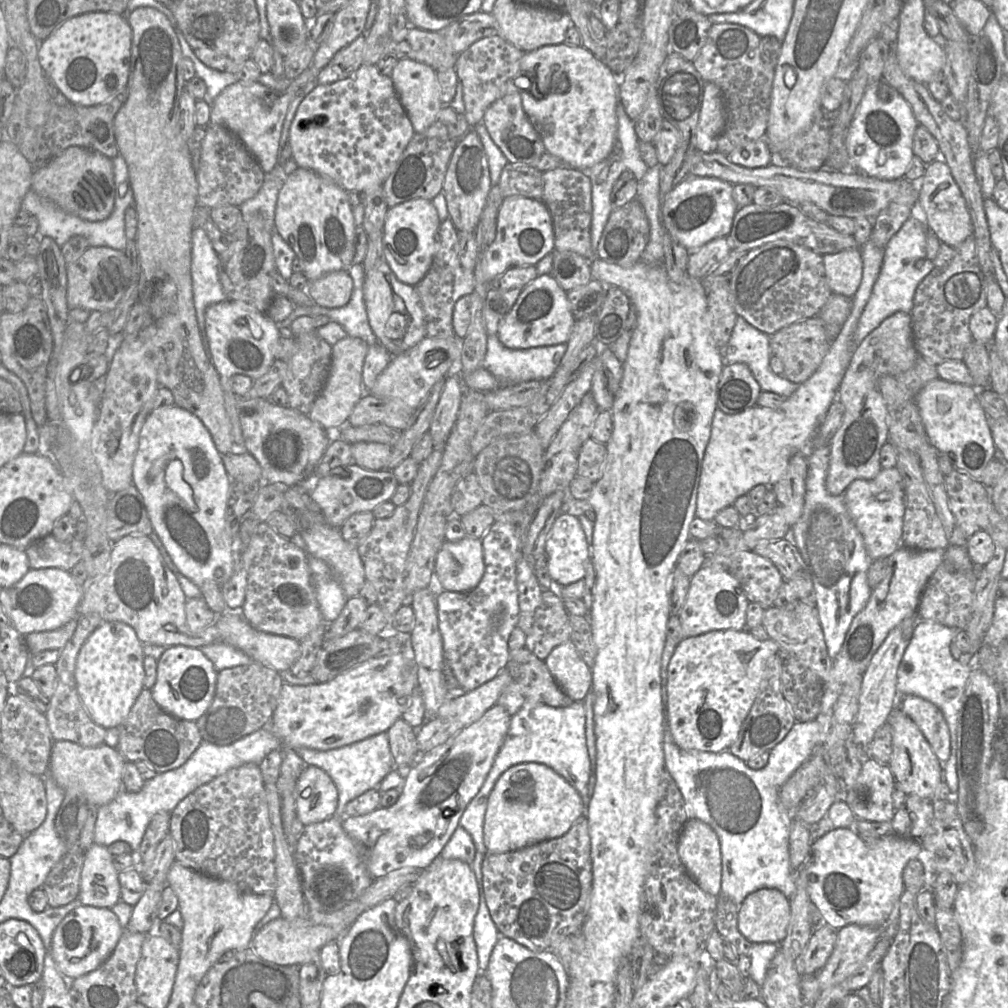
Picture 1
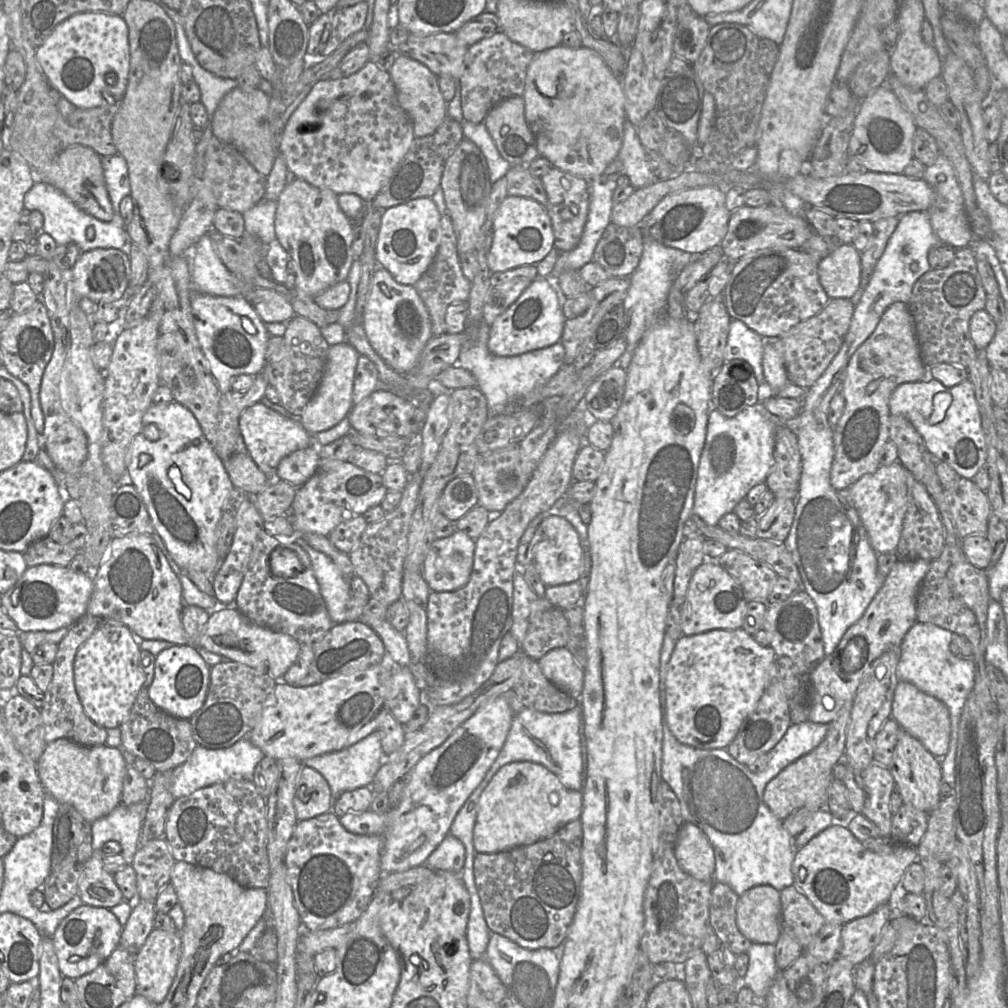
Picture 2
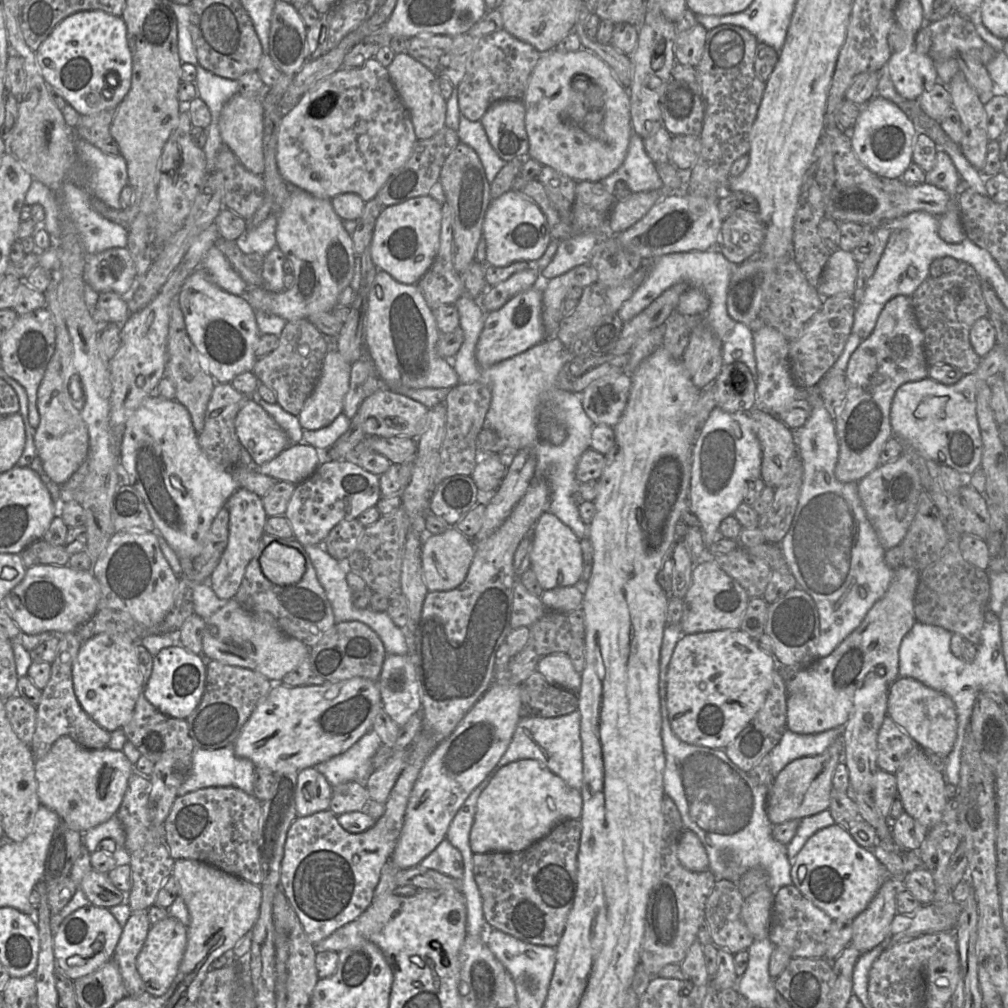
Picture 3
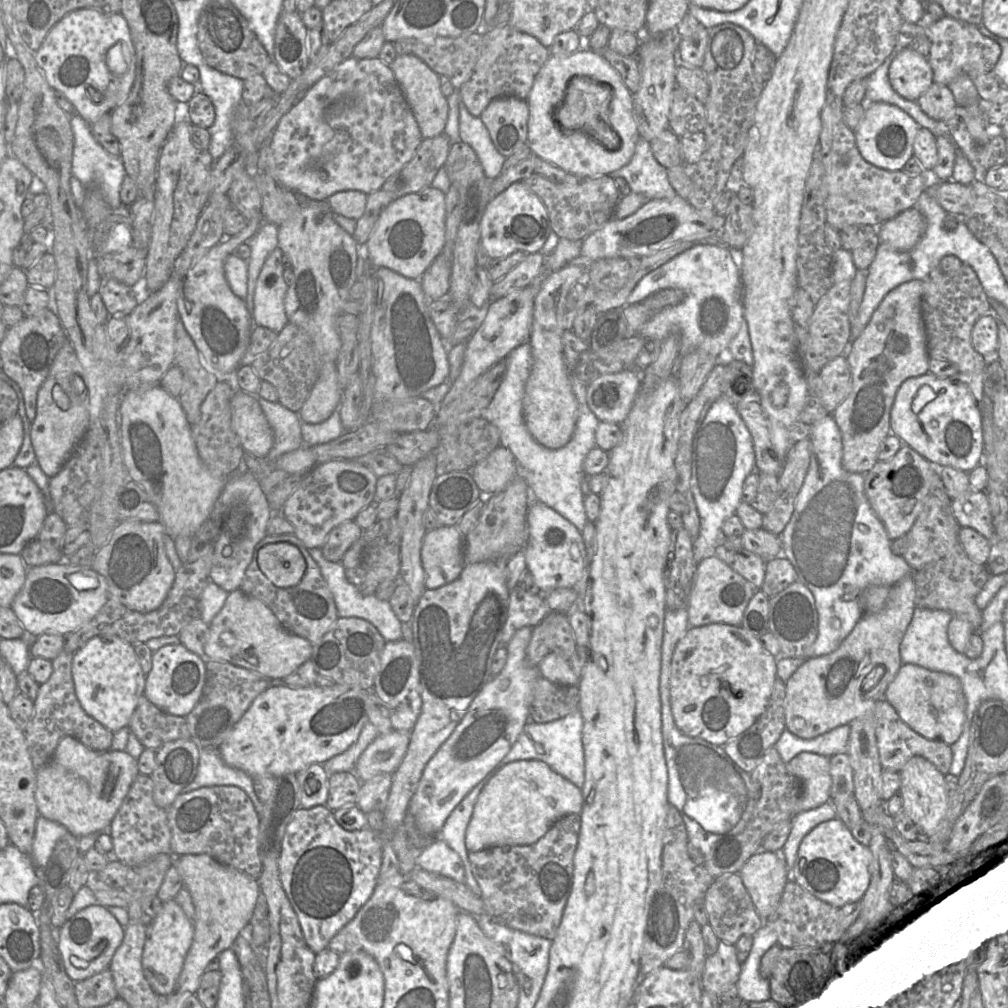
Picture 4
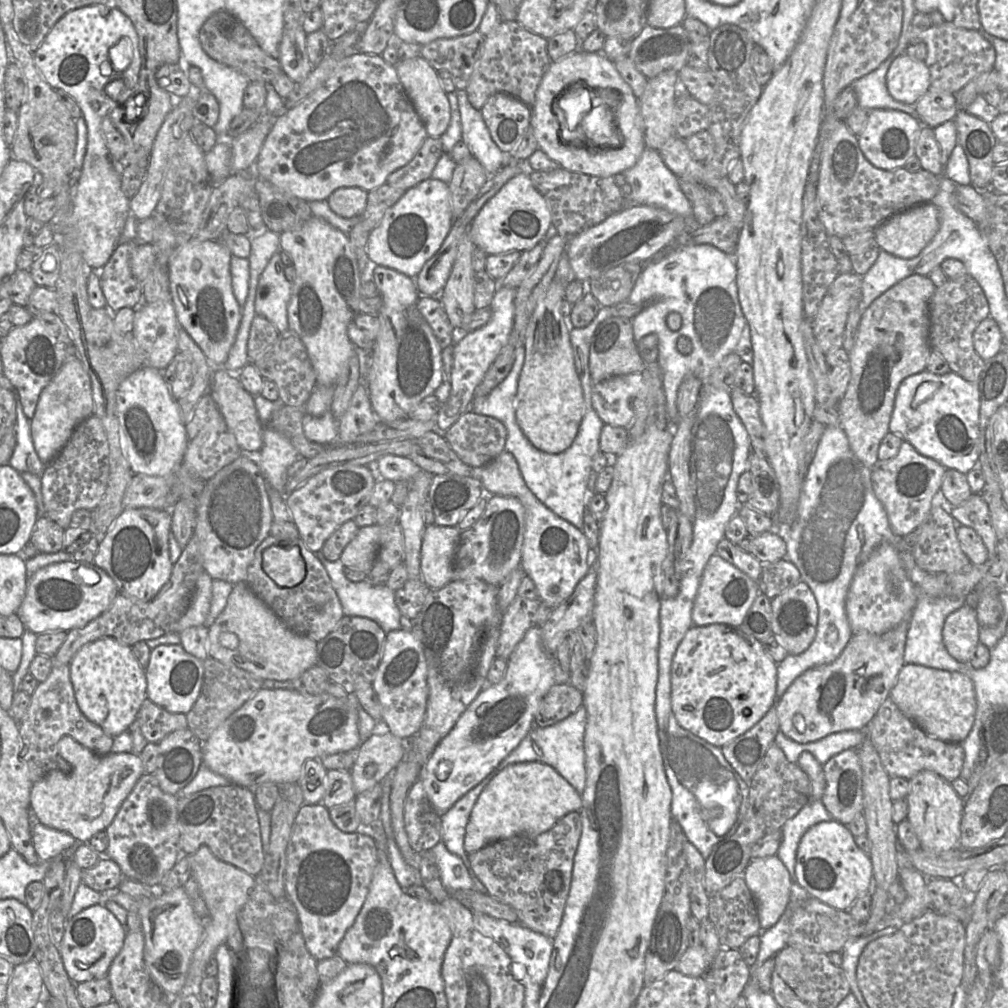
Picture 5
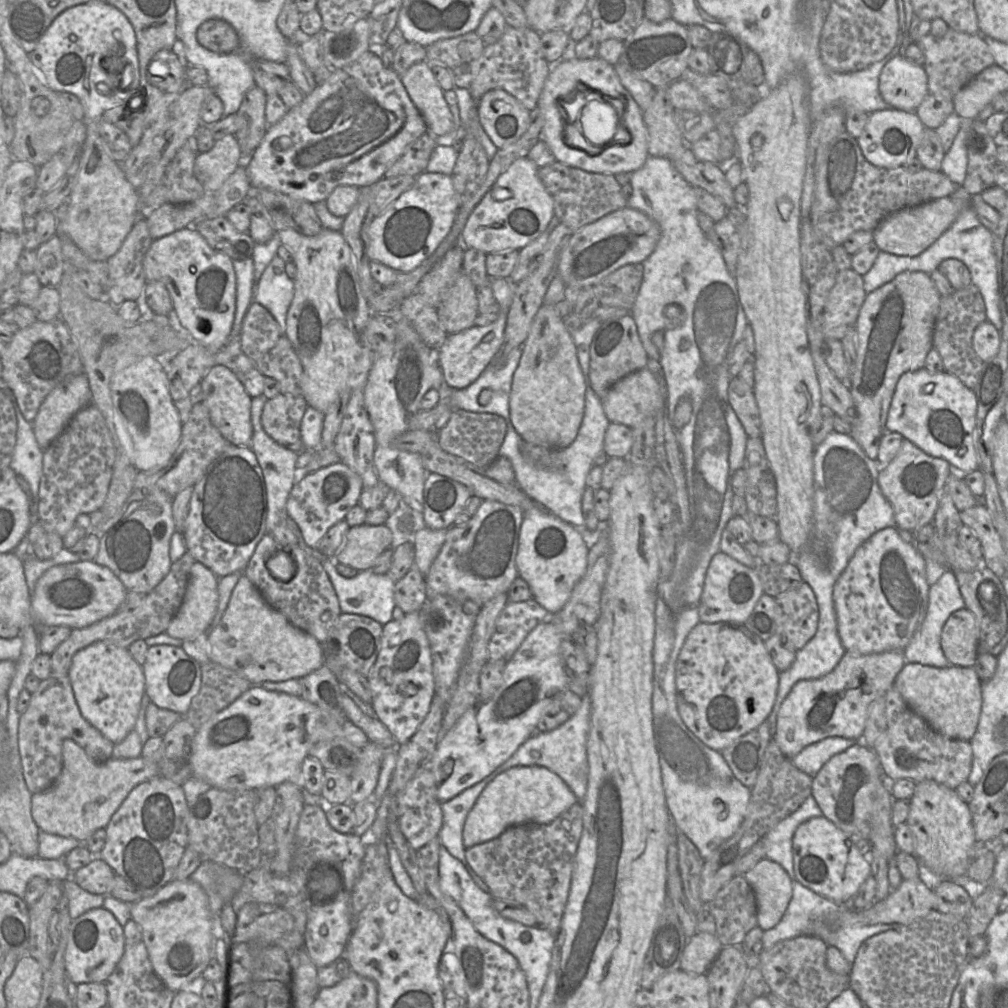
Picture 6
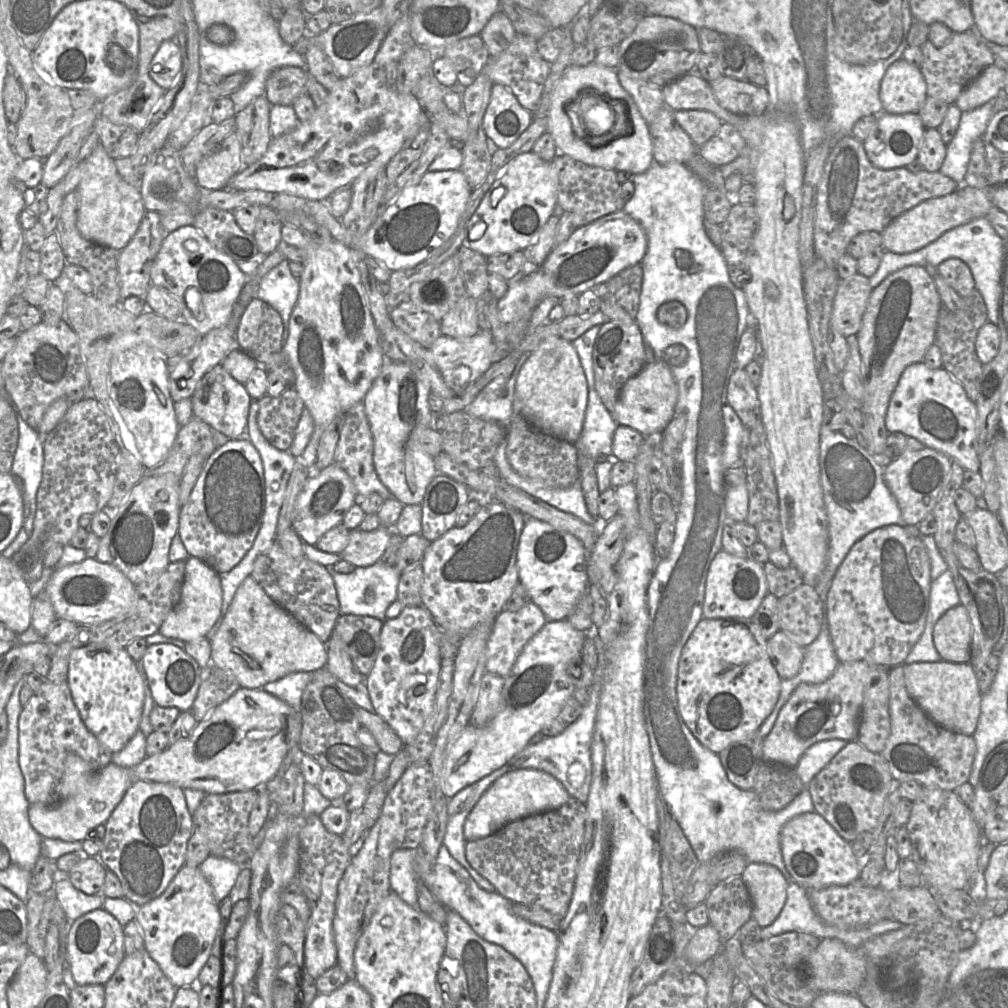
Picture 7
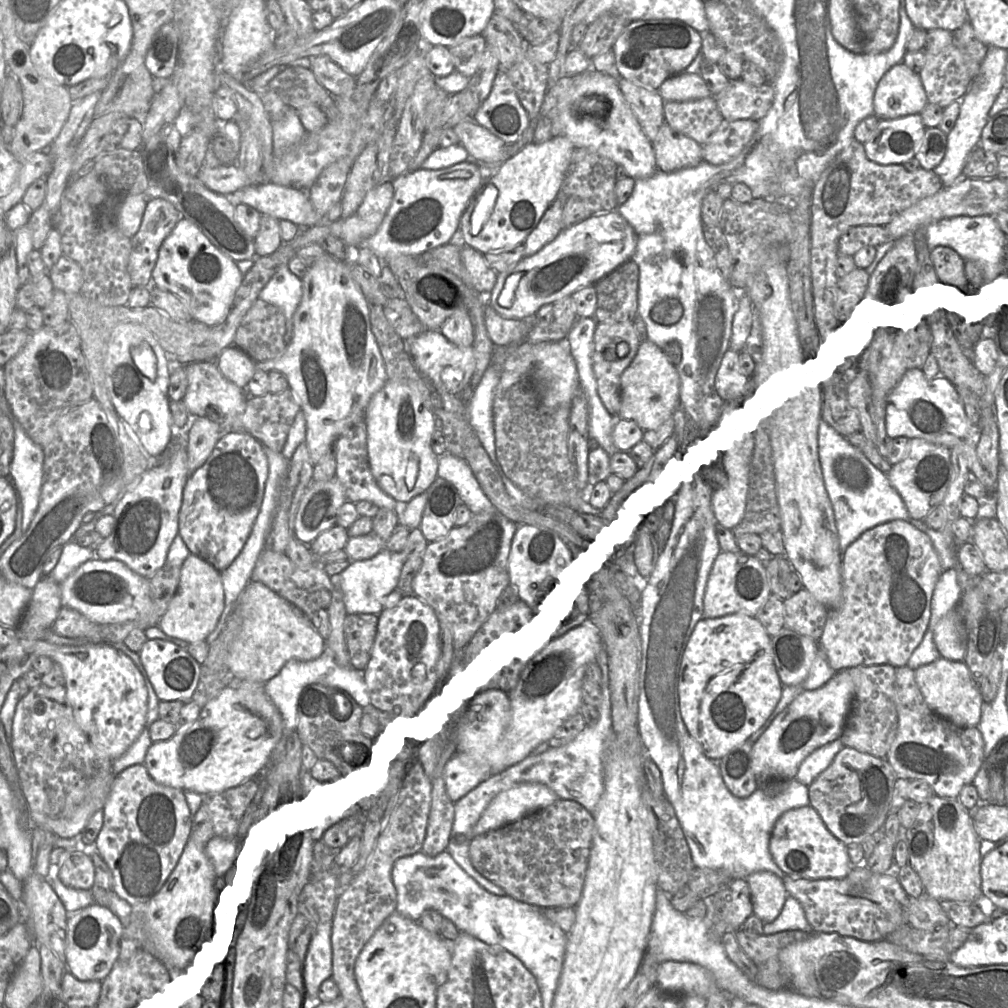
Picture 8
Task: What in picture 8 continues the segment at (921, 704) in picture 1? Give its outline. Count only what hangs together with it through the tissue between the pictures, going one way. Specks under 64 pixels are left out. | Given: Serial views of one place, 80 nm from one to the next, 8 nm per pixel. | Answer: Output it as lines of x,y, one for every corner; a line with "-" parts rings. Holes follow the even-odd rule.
940,658
914,670
915,680
928,707
940,717
961,728
978,726
982,716
979,687
963,661

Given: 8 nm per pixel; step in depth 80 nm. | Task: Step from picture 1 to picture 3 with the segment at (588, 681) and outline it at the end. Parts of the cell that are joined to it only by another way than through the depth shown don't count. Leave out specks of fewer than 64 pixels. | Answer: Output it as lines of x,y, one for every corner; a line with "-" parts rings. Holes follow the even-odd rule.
552,653
540,658
537,671
551,684
577,693
581,686
581,674
578,673
568,653

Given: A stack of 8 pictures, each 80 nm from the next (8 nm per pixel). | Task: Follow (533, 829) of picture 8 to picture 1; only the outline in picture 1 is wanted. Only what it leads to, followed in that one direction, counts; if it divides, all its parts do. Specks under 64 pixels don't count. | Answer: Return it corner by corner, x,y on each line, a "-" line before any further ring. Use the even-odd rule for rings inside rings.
580,816
561,837
505,853
487,853
482,863
485,901
501,937
532,951
550,950
557,940
581,932
590,905
592,878
591,841
585,816

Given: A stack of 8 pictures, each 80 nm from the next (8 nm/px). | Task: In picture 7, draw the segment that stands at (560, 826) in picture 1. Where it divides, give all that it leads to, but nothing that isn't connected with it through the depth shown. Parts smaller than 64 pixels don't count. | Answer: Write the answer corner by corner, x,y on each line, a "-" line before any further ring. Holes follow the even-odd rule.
520,769
500,777
480,798
464,823
464,838
472,841
487,837
515,820
554,810
565,804
570,795
552,775
536,769

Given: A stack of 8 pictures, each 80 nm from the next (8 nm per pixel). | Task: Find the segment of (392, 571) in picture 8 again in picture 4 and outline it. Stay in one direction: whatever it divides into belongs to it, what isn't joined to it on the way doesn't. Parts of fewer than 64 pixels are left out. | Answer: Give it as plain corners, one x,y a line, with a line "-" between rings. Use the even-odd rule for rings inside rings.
320,548
307,549
317,562
320,572
332,593
339,618
357,617
373,624
386,642
403,639
401,623
393,612
389,601
378,599
375,594
364,596
357,586
349,583
345,577
345,568
341,562
331,562
324,558

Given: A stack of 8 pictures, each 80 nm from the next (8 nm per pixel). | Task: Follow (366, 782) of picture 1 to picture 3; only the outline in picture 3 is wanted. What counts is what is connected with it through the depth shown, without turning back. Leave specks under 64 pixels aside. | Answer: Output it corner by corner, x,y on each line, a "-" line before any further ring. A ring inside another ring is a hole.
372,728
348,750
315,765
315,768
325,776
331,787
335,787
348,781
364,783
370,773
374,770
372,766
372,759
381,745
382,742
380,736

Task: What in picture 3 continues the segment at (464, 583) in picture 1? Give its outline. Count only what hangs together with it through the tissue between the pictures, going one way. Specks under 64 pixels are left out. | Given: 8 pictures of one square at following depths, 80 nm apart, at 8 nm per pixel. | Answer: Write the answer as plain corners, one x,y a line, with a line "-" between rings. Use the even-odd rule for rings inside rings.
450,526
442,534
426,535
421,548
422,574
428,591
449,591
464,582
475,554
472,539

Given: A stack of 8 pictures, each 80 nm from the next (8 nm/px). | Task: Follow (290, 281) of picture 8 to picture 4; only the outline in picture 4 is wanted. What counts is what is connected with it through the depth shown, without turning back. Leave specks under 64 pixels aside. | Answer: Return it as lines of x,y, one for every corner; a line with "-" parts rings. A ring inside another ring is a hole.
276,247
267,257
256,282
253,322
280,333
289,322
285,313
284,298
289,286
283,278
283,252

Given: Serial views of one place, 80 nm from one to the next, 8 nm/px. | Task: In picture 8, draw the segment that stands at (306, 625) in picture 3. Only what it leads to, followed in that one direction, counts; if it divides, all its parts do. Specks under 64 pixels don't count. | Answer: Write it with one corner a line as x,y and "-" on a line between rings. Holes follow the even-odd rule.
266,547
256,562
252,579
259,581
294,606
311,623
319,636
326,641
330,635
331,602
334,591
333,579
321,565
309,568
297,567
285,553

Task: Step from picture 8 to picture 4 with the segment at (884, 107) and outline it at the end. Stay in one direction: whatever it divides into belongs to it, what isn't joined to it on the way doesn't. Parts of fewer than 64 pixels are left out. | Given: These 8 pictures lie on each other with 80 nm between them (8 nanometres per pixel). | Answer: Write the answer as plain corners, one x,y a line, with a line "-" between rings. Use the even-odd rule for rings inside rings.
903,48
893,59
888,71
894,91
909,101
917,101
933,84
933,71
928,59

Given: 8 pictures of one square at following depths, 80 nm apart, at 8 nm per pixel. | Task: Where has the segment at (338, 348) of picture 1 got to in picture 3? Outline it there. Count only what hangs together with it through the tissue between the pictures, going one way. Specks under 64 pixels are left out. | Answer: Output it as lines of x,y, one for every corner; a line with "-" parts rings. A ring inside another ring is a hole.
337,349
328,350
318,382
298,415
303,429
317,430
326,427
343,412
344,398
349,390
351,369
352,365
344,360

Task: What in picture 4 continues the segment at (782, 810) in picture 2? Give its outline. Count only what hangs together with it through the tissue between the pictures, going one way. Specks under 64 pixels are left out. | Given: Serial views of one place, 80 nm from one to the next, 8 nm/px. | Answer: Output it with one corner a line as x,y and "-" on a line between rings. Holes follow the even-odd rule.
801,752
786,763
787,771
802,784
797,813
817,808
831,799
830,757

